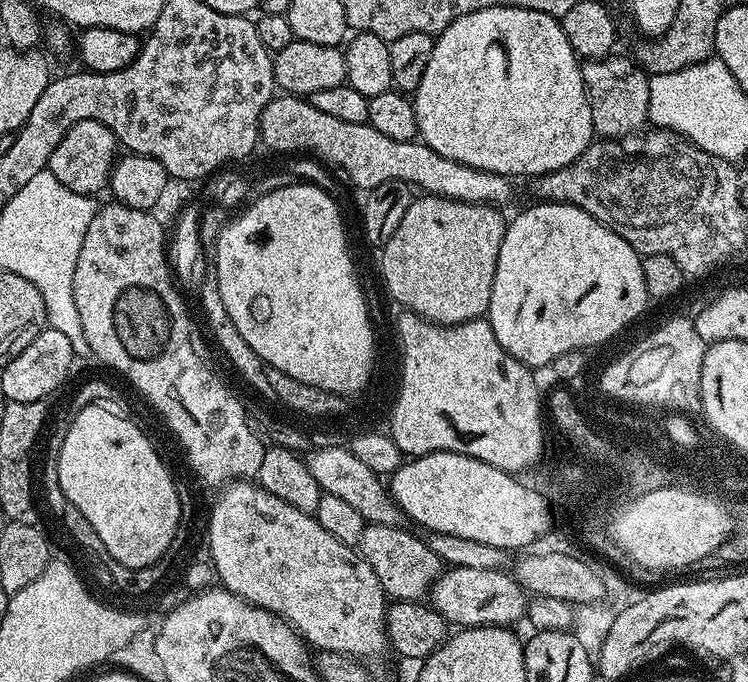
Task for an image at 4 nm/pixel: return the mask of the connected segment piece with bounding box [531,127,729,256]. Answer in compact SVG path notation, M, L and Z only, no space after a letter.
M659 127L648 131L618 140L593 139L570 166L531 181L535 199L572 204L630 242L635 252L644 256L664 254L664 224L678 220L692 208L710 176L710 164L725 168L729 161L694 146L677 132Z

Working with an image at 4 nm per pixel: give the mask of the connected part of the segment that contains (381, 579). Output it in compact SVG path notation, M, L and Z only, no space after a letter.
M365 523L358 551L374 570L374 578L382 586L385 597L397 600L419 601L429 595L432 583L442 571L442 563L437 554L430 550L427 539L419 538L408 532L407 527L395 528L390 525Z

